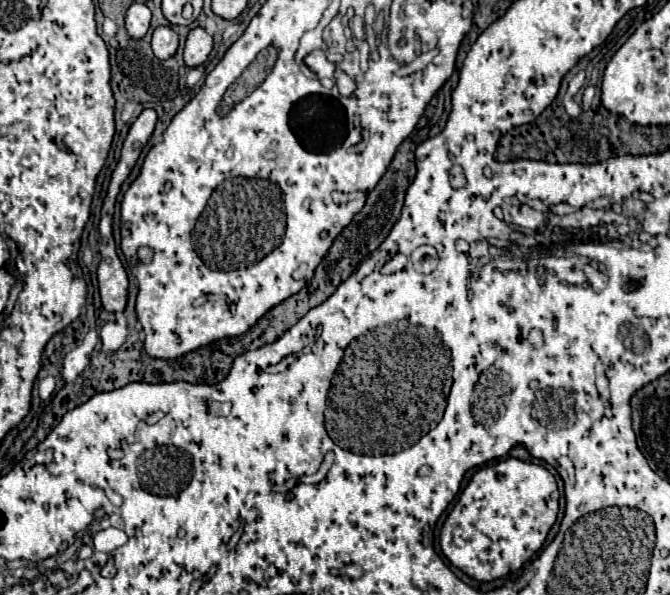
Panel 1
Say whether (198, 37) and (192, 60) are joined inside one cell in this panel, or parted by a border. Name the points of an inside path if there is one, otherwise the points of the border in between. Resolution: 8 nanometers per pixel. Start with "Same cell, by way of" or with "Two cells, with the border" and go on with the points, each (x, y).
Same cell, by way of (195, 50)

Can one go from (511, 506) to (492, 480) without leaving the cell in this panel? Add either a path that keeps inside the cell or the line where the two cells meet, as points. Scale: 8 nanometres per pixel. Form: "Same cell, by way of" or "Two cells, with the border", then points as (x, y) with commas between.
Same cell, by way of (506, 493)

